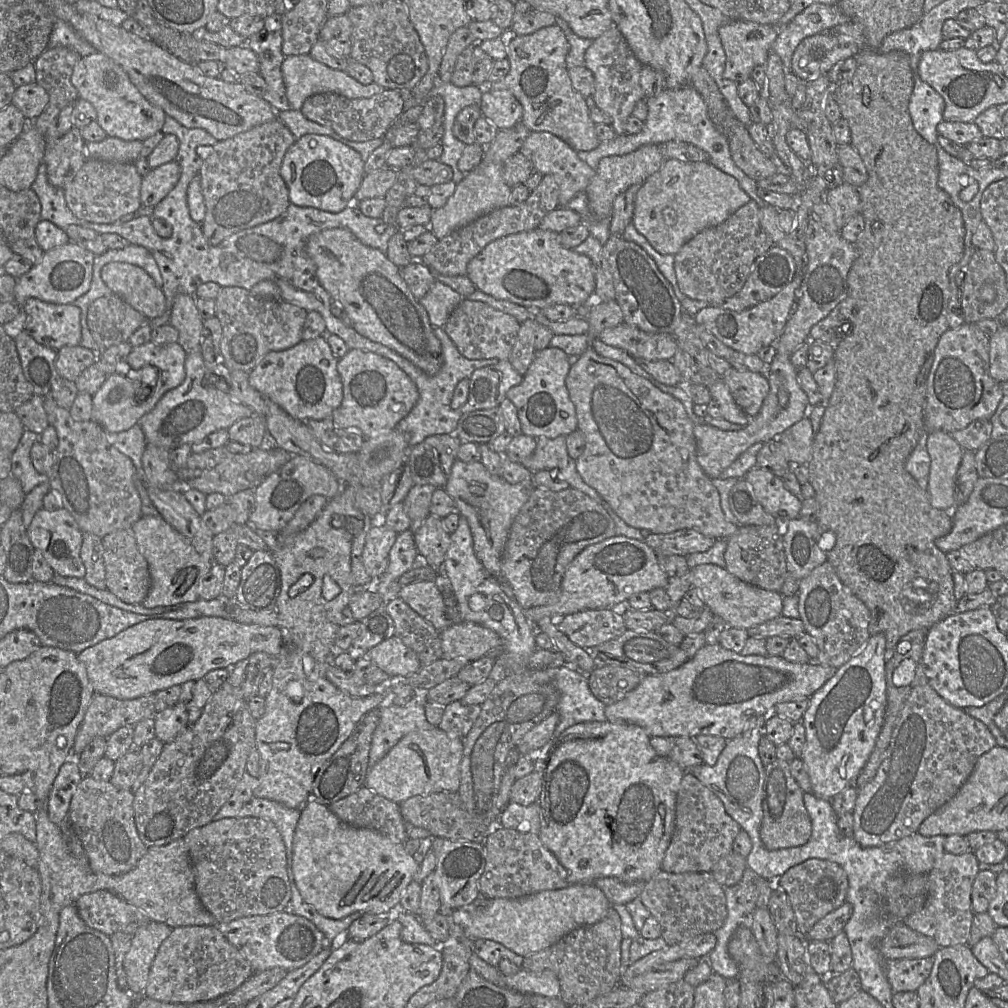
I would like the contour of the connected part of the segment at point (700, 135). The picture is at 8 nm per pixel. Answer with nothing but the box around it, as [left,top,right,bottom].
[577,85,767,207]

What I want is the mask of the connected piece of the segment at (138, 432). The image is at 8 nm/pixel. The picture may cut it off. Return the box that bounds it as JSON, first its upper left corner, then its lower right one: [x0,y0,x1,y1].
[106,423,147,476]

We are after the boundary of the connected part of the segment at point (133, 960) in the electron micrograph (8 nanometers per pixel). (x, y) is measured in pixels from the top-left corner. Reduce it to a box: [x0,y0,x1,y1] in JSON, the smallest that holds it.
[123,921,170,999]

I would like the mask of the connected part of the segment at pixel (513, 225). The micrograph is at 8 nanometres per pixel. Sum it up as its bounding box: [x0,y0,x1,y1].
[422,174,560,276]

